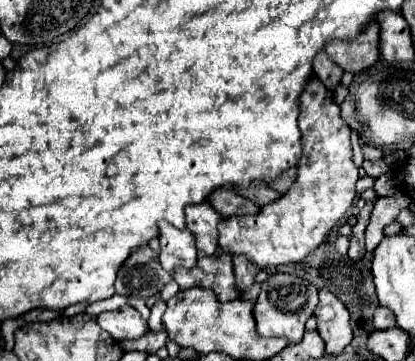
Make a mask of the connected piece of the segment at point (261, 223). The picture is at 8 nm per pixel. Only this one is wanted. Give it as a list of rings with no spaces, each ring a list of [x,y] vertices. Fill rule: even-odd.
[[[315,78],[311,80],[311,84],[307,84],[307,92],[303,92],[299,104],[301,104],[299,128],[303,132],[303,158],[299,160],[297,180],[291,186],[291,192],[263,206],[261,212],[255,216],[229,216],[219,226],[219,246],[227,254],[243,256],[249,262],[257,264],[259,268],[303,262],[315,248],[319,248],[327,240],[329,232],[343,222],[347,210],[353,206],[353,200],[357,196],[355,182],[359,180],[359,170],[353,164],[353,150],[349,140],[351,130],[339,114],[339,106],[333,102],[333,94]]]

